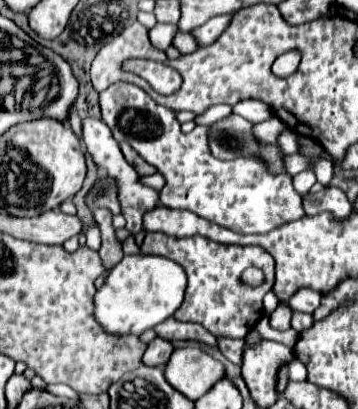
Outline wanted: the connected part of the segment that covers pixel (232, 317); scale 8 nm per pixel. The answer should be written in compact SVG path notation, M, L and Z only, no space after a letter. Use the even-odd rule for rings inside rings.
M147 233L141 245L145 255L161 255L179 263L187 273L187 289L181 307L173 313L177 321L191 321L203 325L215 337L243 339L263 315L263 298L273 287L275 281L275 261L273 257L257 245L237 247L237 245L219 245L211 243L207 237L169 237L165 233ZM247 267L257 267L265 273L265 281L257 287L251 287L241 281L241 273Z

